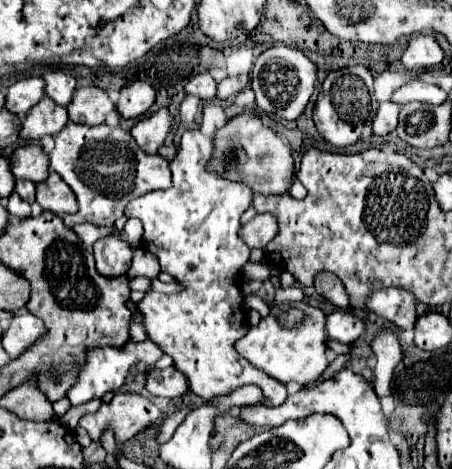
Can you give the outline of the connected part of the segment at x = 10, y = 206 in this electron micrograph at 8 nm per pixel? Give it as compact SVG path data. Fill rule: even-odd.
M11 194L9 196L9 200L7 200L7 210L9 210L9 214L11 216L15 216L15 218L29 218L31 216L31 206L29 206L29 202L23 202L21 198L19 198L19 194Z

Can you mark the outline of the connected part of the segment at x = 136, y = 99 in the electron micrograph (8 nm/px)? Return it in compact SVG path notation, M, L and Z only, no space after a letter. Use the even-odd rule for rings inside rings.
M133 82L125 88L121 88L121 96L115 104L115 110L125 120L137 120L141 114L149 110L149 106L155 102L155 90L149 82Z

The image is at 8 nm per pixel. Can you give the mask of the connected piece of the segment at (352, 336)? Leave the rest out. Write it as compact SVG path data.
M335 310L327 316L327 334L333 340L353 344L365 332L365 322L359 316L353 316L345 310Z

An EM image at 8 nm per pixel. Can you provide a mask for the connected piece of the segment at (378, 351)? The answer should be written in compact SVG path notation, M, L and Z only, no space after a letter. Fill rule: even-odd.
M391 330L379 332L379 336L373 340L373 352L377 358L375 364L375 392L377 396L391 396L391 380L393 370L401 360L401 346Z

